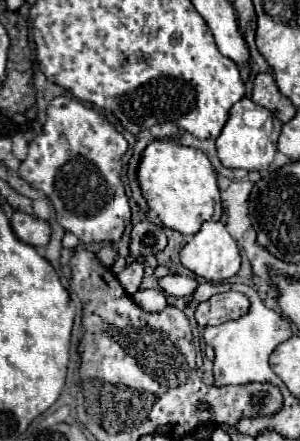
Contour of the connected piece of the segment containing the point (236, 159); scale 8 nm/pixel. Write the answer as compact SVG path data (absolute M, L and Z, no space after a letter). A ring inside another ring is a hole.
M242 97L228 115L228 121L216 139L216 151L218 159L222 161L224 167L230 169L262 169L268 167L274 161L276 155L276 141L280 135L282 123L274 117L274 114L266 108L252 103L248 97Z

